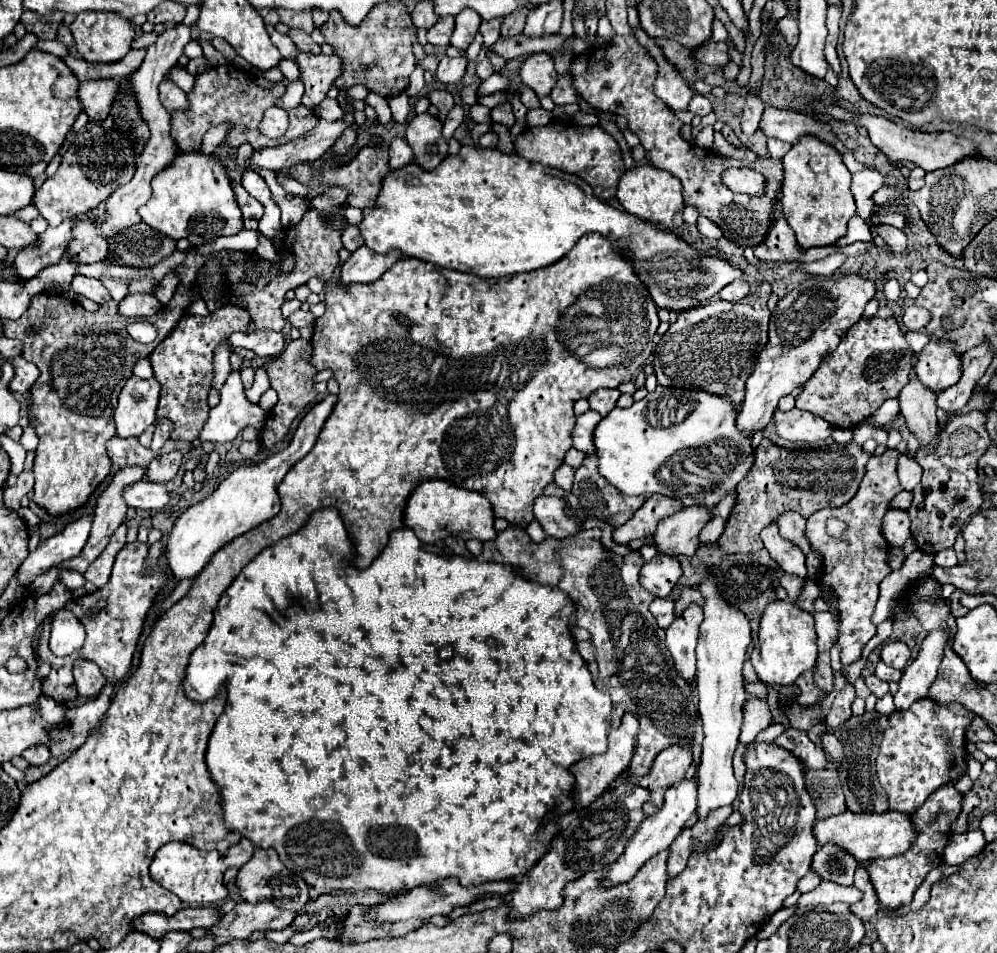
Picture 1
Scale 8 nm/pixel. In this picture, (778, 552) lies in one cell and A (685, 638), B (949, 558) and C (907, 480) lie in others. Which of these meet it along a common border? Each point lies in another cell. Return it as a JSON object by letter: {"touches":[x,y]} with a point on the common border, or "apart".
{"A":"apart","B":"apart","C":"apart"}

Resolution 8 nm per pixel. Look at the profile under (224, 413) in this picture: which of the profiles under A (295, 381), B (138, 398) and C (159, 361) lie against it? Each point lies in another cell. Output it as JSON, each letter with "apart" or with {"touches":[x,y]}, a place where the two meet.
{"A":{"touches":[264,420]},"B":"apart","C":{"touches":[204,424]}}

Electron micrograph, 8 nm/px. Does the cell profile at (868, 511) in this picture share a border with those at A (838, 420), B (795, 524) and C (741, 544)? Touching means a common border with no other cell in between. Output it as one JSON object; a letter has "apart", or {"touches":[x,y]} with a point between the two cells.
{"A":"apart","B":{"touches":[806,534]},"C":{"touches":[859,485]}}

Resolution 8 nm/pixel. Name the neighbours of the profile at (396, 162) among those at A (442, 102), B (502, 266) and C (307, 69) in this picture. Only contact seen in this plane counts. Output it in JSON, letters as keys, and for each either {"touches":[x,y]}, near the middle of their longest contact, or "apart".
{"A":"apart","B":{"touches":[402,167]},"C":"apart"}

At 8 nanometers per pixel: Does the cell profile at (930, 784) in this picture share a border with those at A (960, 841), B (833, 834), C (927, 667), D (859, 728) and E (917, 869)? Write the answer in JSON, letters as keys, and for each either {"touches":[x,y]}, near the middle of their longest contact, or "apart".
{"A":"apart","B":{"touches":[900,810]},"C":{"touches":[912,704]},"D":{"touches":[875,765]},"E":{"touches":[930,794]}}

